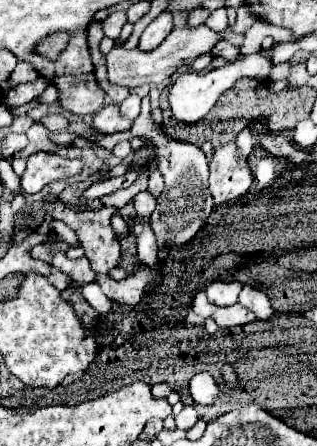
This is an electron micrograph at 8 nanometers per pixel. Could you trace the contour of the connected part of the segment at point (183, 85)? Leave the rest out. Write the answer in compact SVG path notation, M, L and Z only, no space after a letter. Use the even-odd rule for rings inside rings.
M252 53L252 55L244 55L240 61L226 63L226 65L212 71L180 73L180 75L174 77L174 83L172 83L170 93L168 93L168 101L170 101L172 113L182 123L196 123L196 121L200 121L200 119L206 117L206 113L214 107L214 103L218 101L218 97L226 89L230 89L238 79L250 77L250 79L258 79L258 81L268 81L270 79L270 69L272 69L272 63L266 57L262 57L260 53Z

